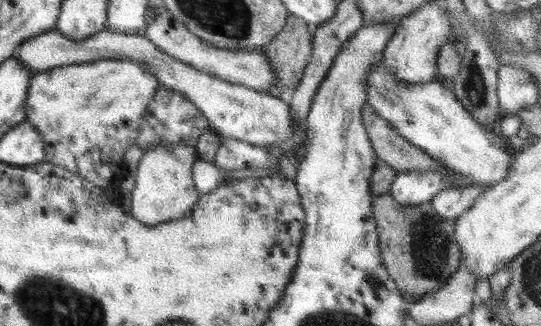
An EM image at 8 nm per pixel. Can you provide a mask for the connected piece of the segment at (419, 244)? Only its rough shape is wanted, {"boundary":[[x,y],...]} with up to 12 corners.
{"boundary":[[372,198],[382,264],[409,305],[459,268],[431,202]]}

